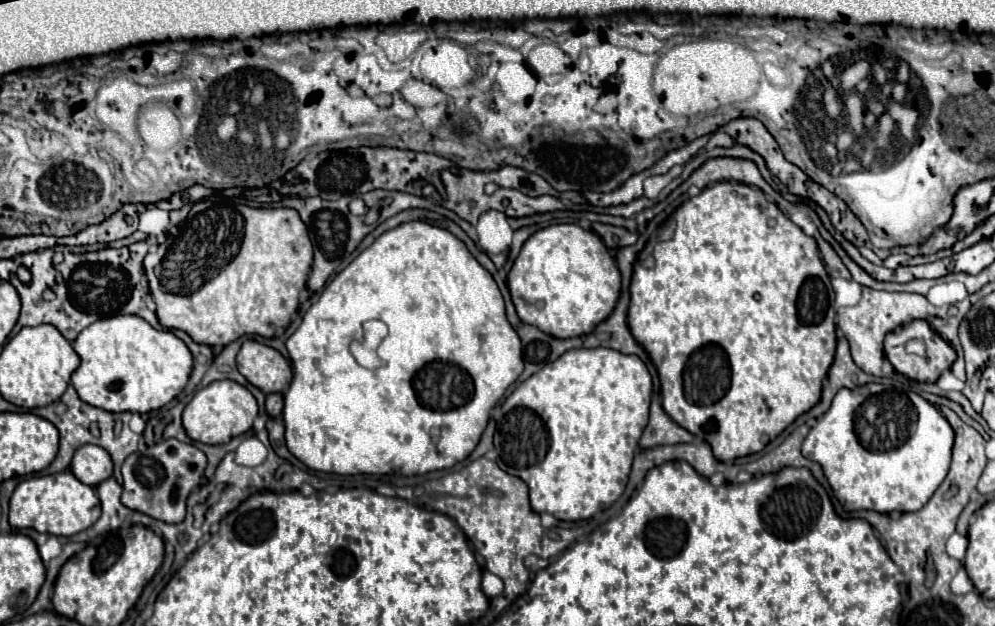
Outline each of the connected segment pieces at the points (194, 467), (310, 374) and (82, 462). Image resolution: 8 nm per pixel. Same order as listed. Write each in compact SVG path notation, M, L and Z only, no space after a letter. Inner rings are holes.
M167 439L163 443L151 445L145 453L131 453L123 467L123 493L121 503L131 509L145 513L163 523L181 523L187 515L187 497L191 489L201 483L207 457L195 445L181 443L177 439Z
M423 221L401 223L395 229L385 231L381 237L375 239L373 245L369 245L341 273L337 273L335 279L321 293L319 301L309 307L299 329L287 339L287 351L293 365L293 381L287 393L283 395L285 397L283 421L285 421L287 449L309 469L323 471L323 473L337 473L337 475L367 473L367 475L407 475L409 477L409 475L423 475L437 469L451 469L453 465L461 463L463 459L471 455L471 451L477 447L487 427L491 409L505 395L507 387L515 383L517 377L523 373L521 339L517 337L515 329L509 325L505 317L505 303L497 283L493 281L489 271L477 263L477 259L469 253L463 241L459 241L455 235L451 235L445 229L433 227ZM369 319L381 319L389 327L387 337L379 345L379 357L385 361L385 367L379 367L375 371L359 367L349 353L351 339L361 337L361 325Z
M83 445L73 455L71 471L79 481L85 481L85 485L97 487L101 481L111 477L113 463L109 453L99 445Z

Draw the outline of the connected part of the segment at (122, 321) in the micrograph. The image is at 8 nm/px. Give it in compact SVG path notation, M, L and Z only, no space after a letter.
M115 315L85 327L73 341L81 365L71 375L81 401L111 413L149 413L173 401L187 385L193 357L171 331L157 331L135 315Z

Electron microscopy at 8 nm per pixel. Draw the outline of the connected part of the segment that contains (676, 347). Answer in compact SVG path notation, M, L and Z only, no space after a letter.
M719 181L711 187L705 187L699 195L683 203L671 215L671 219L665 221L665 225L655 233L655 237L645 245L645 249L637 255L629 291L631 291L631 303L627 315L629 329L633 321L635 341L643 345L653 365L657 367L665 413L677 425L687 429L693 437L703 437L703 441L713 449L713 457L717 457L717 461L733 461L763 451L767 441L773 441L799 415L807 413L821 401L821 385L835 359L835 345L837 345L835 311L831 311L833 305L831 281L819 257L815 239L805 235L793 221L789 221L775 203L767 201L759 187L751 187L737 181Z

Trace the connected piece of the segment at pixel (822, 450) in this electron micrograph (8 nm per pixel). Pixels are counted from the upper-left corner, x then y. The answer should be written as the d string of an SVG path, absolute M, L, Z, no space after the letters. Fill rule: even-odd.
M869 383L855 389L841 389L831 409L817 421L803 441L803 457L817 461L841 503L843 511L871 509L877 513L919 511L943 483L949 471L953 447L953 429L947 419L931 403L915 391L903 391L893 385Z

